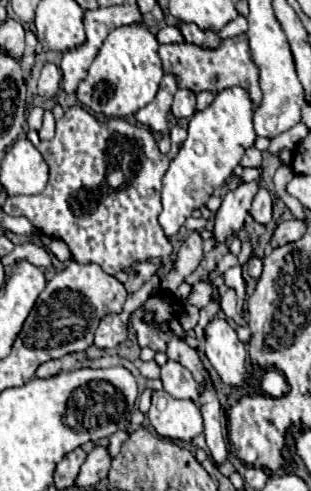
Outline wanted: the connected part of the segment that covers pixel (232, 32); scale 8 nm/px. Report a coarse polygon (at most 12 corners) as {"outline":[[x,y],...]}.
{"outline":[[237,16],[221,32],[221,38],[231,38],[247,32],[247,18]]}

